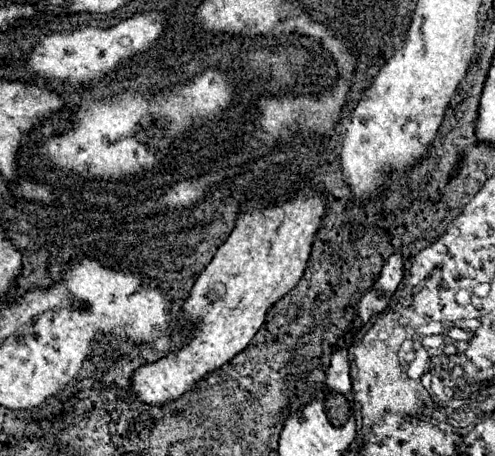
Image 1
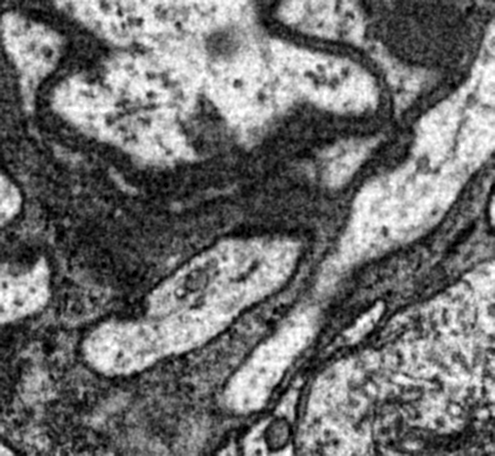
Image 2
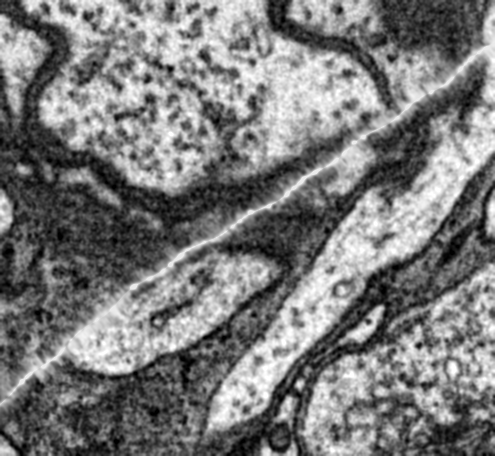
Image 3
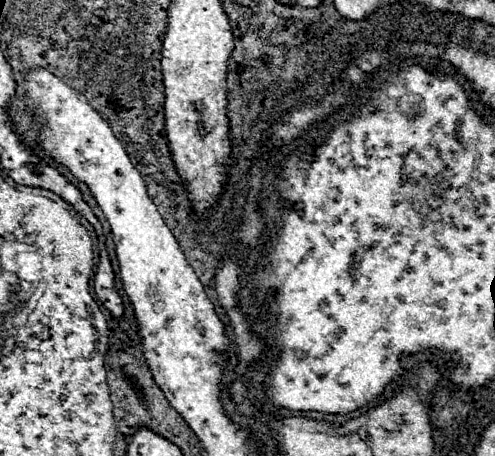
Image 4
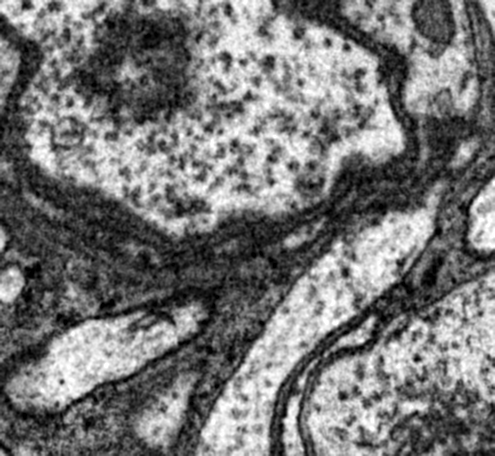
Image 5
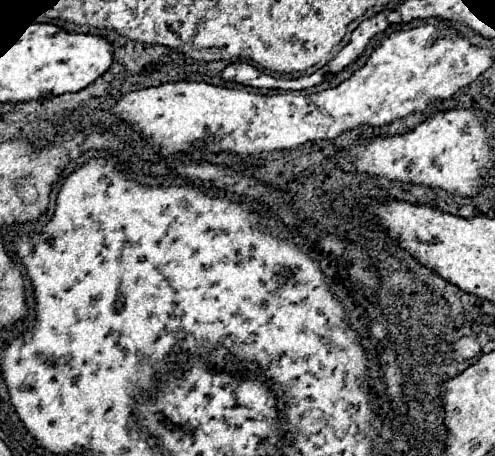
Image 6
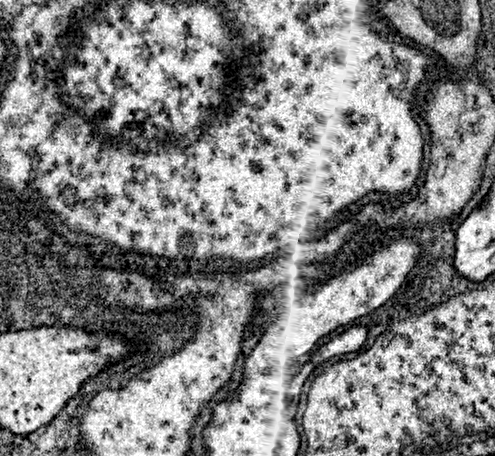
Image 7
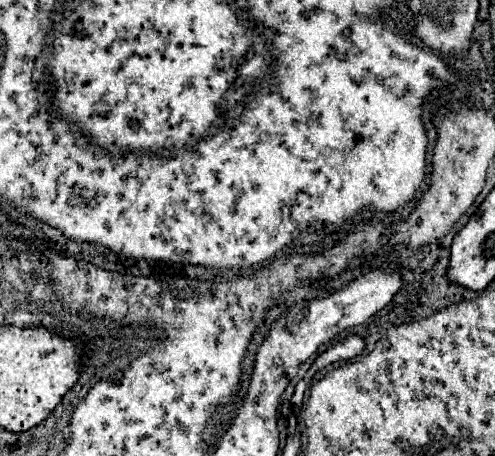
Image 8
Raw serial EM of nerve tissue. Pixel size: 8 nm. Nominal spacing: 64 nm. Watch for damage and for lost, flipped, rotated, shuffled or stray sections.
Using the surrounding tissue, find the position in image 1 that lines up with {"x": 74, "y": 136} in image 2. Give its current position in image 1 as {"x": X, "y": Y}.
{"x": 55, "y": 191}

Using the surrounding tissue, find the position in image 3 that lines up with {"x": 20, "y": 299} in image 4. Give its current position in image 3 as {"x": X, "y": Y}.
{"x": 406, "y": 406}

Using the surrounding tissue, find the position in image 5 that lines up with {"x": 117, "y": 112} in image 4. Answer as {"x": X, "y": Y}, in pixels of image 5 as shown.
{"x": 199, "y": 396}

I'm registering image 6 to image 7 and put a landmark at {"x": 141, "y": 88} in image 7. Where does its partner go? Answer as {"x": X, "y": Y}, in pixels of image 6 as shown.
{"x": 233, "y": 405}

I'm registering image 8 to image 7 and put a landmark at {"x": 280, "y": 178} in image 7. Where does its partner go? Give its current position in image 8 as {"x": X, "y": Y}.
{"x": 280, "y": 175}

